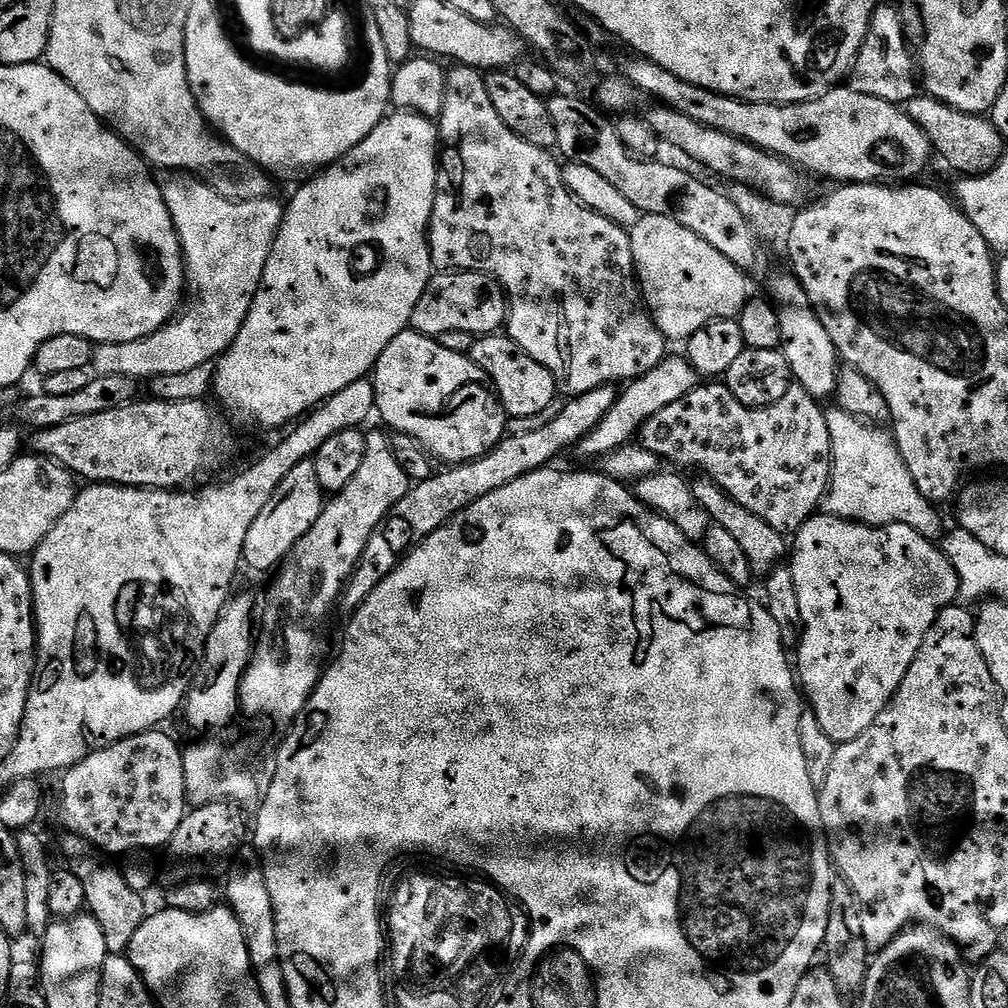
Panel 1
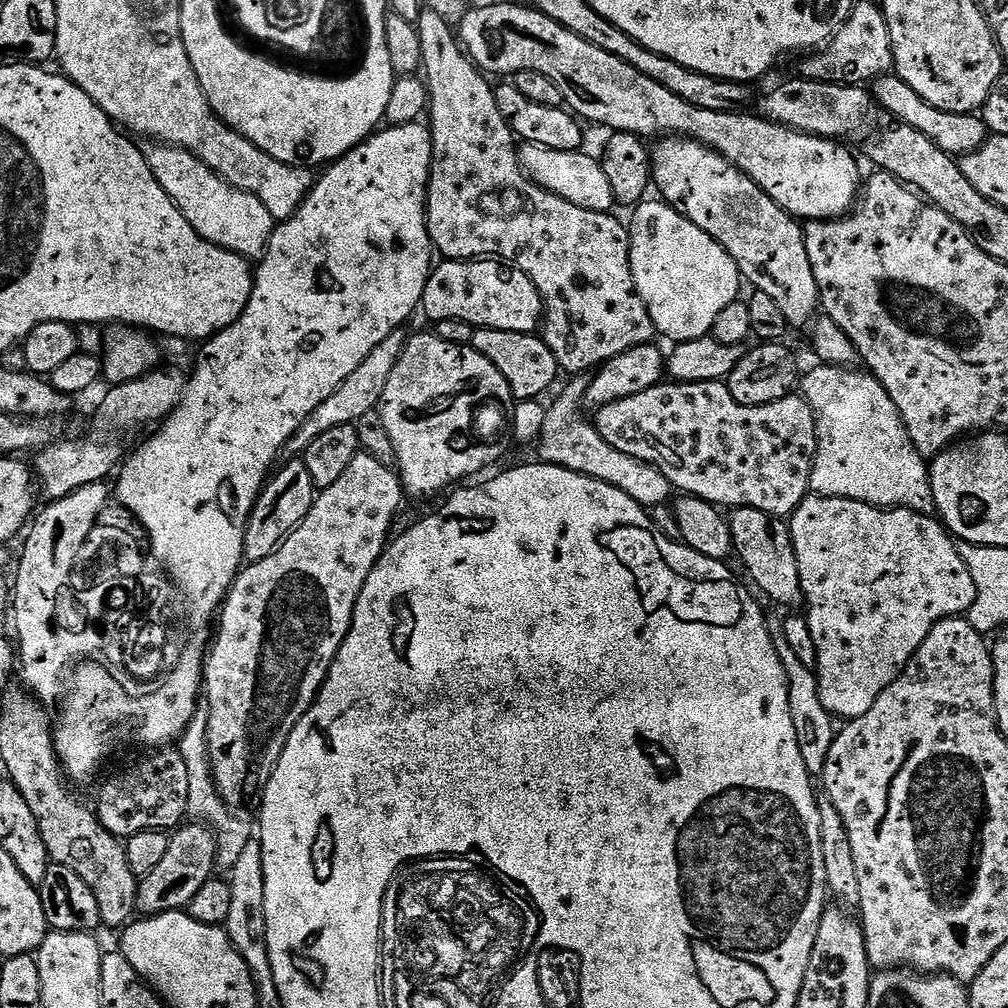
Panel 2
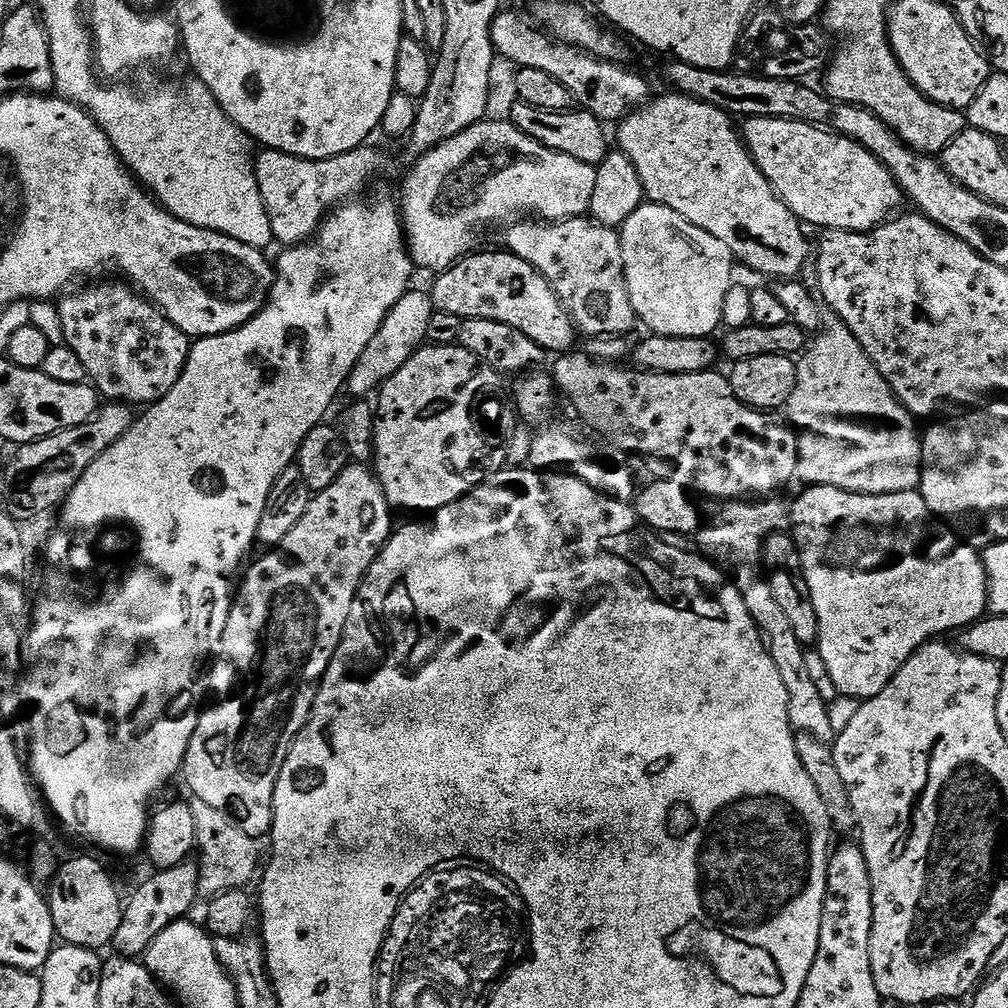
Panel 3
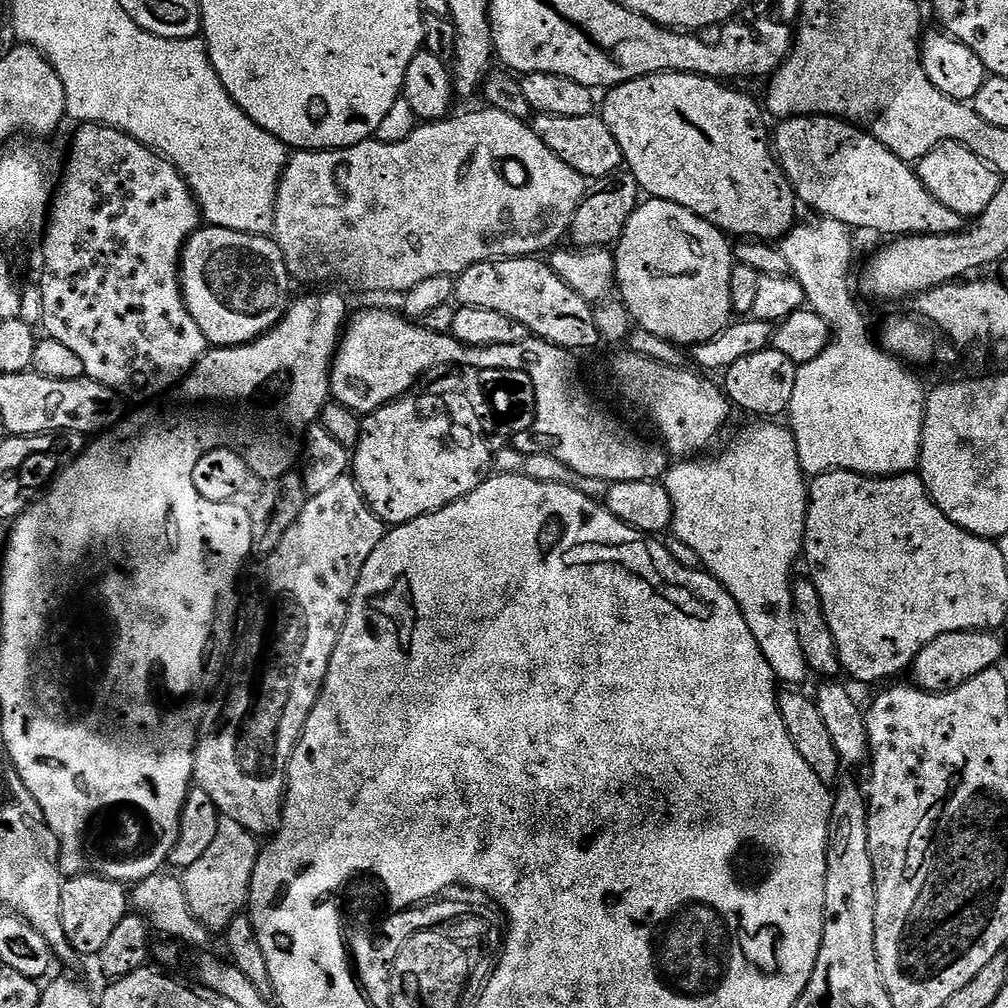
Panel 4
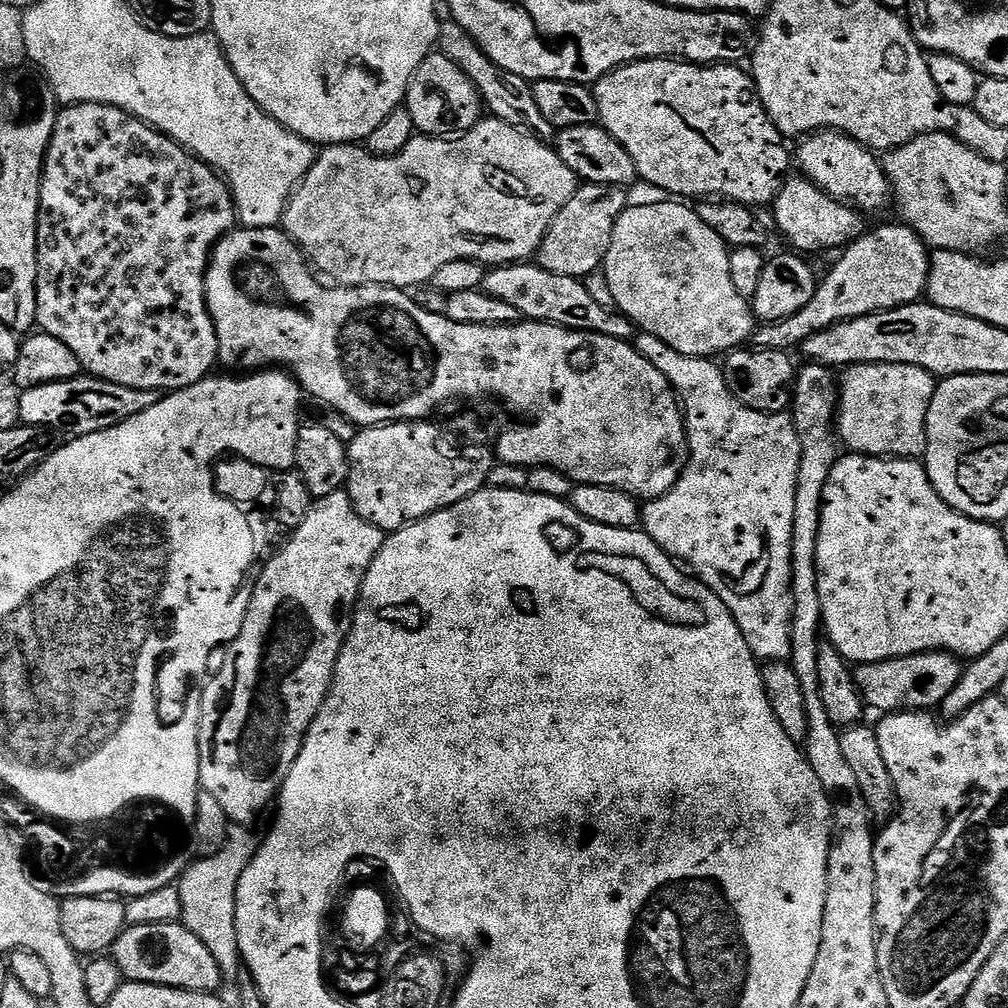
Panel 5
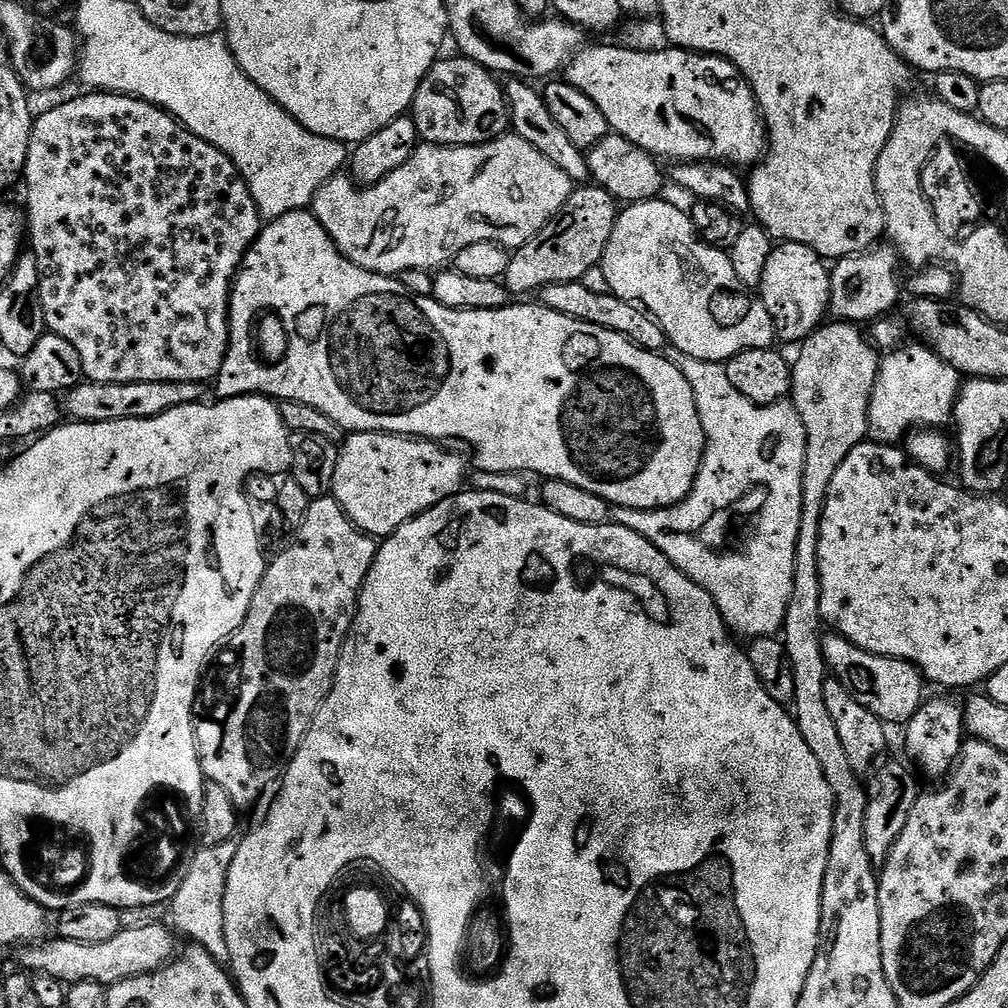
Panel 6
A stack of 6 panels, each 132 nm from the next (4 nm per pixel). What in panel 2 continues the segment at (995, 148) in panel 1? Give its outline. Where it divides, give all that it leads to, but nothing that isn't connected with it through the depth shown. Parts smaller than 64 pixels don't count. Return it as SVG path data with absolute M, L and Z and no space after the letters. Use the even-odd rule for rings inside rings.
M895 74L882 76L875 81L874 100L879 107L881 104L885 108L883 111L887 115L902 121L903 124L914 126L914 130L922 130L922 134L926 134L926 138L930 138L930 142L934 142L934 146L948 152L953 158L970 154L984 145L986 129L983 119L979 115L938 110L934 106L930 106L930 102L926 102L921 96L914 94L914 90L910 90L910 86L906 86L906 82Z

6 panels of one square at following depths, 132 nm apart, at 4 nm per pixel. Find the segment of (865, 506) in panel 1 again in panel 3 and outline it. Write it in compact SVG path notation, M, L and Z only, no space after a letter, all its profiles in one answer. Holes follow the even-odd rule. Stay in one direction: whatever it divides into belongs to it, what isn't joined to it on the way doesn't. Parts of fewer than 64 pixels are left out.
M835 318L825 319L820 331L815 333L813 340L816 341L813 344L811 341L805 347L799 359L796 360L794 394L790 394L786 405L786 419L795 428L796 441L798 442L796 480L799 483L802 482L801 485L804 486L811 486L813 484L817 484L818 486L834 486L838 490L857 492L858 494L898 494L899 492L917 491L920 487L920 442L922 439L918 428L916 432L917 421L905 410L900 399L890 390L886 378L882 378L878 366L874 366L874 362L870 362L866 350L862 350L862 346L858 342L858 338L854 338L854 334L850 334L850 330L841 320Z

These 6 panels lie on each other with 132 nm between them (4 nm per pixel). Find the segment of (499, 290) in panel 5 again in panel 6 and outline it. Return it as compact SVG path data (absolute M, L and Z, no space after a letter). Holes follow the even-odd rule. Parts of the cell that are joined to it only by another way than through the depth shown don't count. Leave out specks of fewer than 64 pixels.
M579 282L574 284L551 284L549 288L543 289L538 296L539 303L550 310L558 310L558 314L566 314L570 318L578 318L582 322L590 322L594 326L602 326L606 330L614 330L622 334L631 344L637 344L647 352L663 353L668 339L662 330L660 321L655 316L644 311L639 304L631 304L622 298L606 294L594 294L586 290Z

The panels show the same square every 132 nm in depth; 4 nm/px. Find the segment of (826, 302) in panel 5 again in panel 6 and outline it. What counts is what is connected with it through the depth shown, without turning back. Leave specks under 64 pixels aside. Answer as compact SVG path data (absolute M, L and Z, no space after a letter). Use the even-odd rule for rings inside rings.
M891 246L869 248L859 256L846 256L835 261L831 269L831 315L840 322L872 322L891 313L888 311L900 300L900 268L902 269L900 254Z

